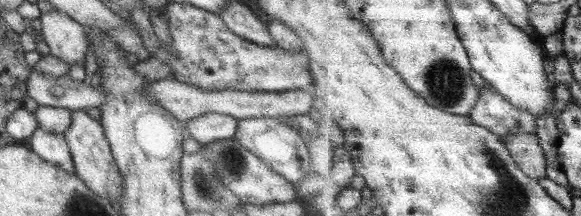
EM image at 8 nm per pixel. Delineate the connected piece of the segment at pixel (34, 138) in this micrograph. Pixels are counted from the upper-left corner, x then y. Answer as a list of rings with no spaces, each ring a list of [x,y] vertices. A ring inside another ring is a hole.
[[[37,125],[27,138],[27,142],[31,151],[42,160],[53,164],[55,168],[61,168],[67,174],[75,174],[74,163],[63,133],[50,133]]]

